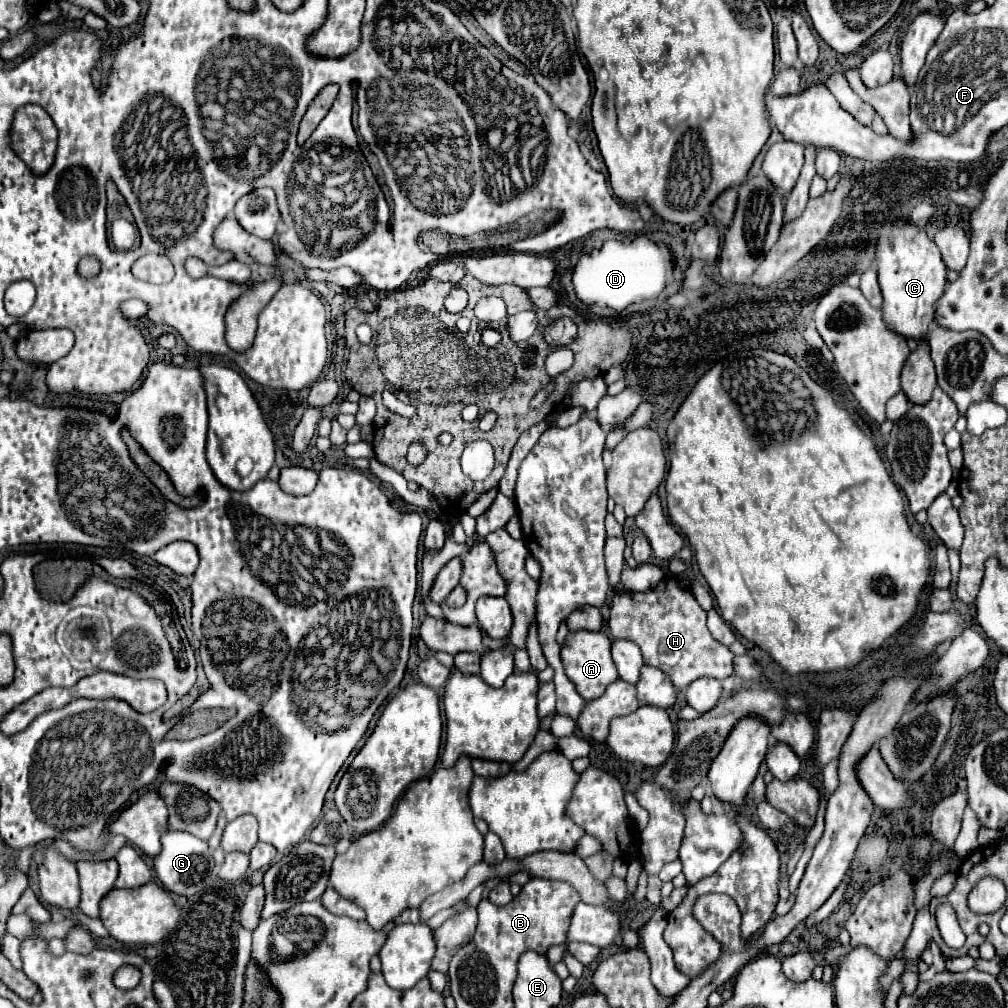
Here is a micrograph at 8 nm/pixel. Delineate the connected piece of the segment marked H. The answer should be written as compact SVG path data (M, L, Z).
M664 579L656 589L646 593L622 593L612 599L612 613L610 613L610 634L614 639L632 639L644 657L644 663L650 667L662 669L676 689L686 689L698 677L714 677L726 679L732 675L732 651L718 643L710 631L706 629L706 611L696 603L690 591L678 587L674 579Z

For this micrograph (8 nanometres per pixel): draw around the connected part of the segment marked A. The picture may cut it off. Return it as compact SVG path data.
M572 631L562 645L562 663L568 679L576 685L576 691L588 701L600 697L606 687L618 679L618 671L610 657L610 637L602 631Z

